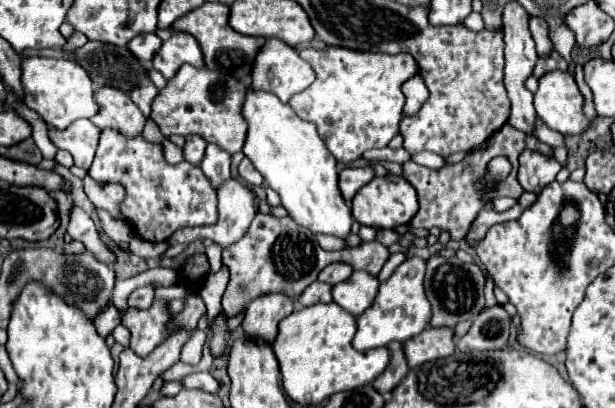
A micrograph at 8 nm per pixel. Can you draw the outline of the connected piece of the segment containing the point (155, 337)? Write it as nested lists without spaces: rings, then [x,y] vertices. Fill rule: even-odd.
[[[153,301],[145,311],[129,307],[119,315],[121,325],[131,331],[131,349],[141,357],[149,355],[167,335],[165,323],[169,321],[169,313],[165,301]]]

